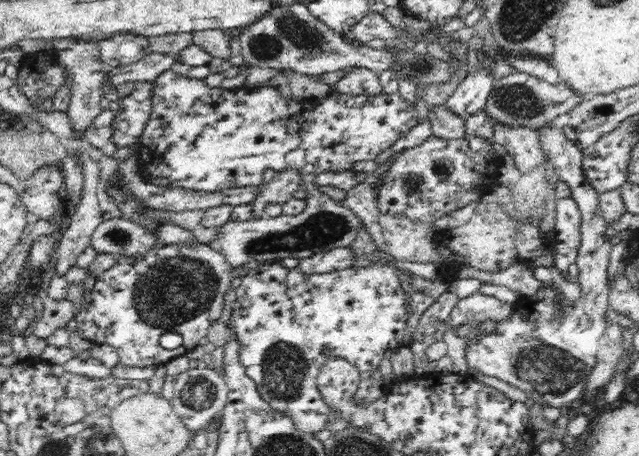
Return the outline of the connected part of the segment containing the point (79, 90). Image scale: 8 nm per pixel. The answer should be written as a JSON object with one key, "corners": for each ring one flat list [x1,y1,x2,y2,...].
{"corners":[[59,38,55,42,50,42,48,45,58,55,58,60,65,66,68,73,70,83,70,100,65,107,69,121,71,122,71,131,74,133,74,138,83,140,89,143,87,132,89,128,95,124,97,118,103,112,105,99,103,93,103,78,108,66,100,55,100,41,95,39,95,44,85,44,87,39,81,39,83,44,73,44,71,40,77,38]]}

